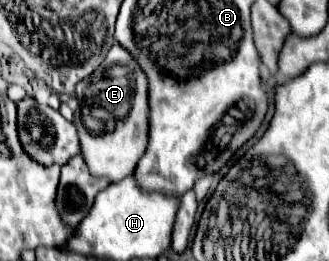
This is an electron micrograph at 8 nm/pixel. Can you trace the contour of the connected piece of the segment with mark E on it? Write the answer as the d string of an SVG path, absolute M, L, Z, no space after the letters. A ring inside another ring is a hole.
M115 43L103 61L103 65L85 81L77 85L77 101L79 101L79 119L77 131L81 137L81 153L89 171L95 177L107 177L113 183L131 175L147 149L147 77L139 63L131 57L127 49Z

